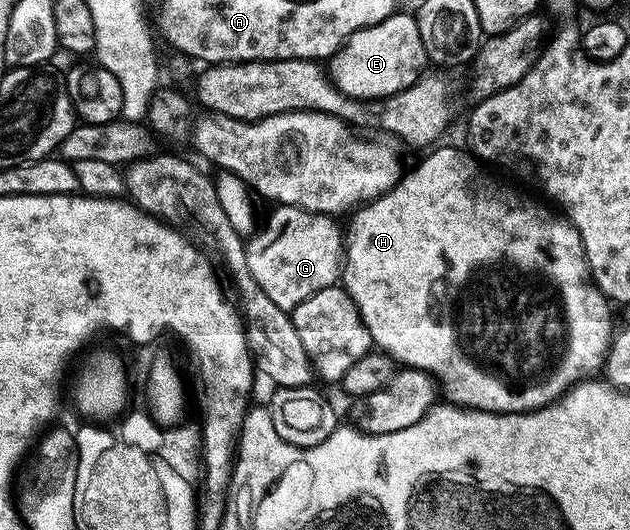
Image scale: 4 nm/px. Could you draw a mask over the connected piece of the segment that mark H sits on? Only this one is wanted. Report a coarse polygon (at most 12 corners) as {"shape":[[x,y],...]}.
{"shape":[[439,144],[350,215],[372,343],[469,410],[555,402],[612,307],[550,205]]}

